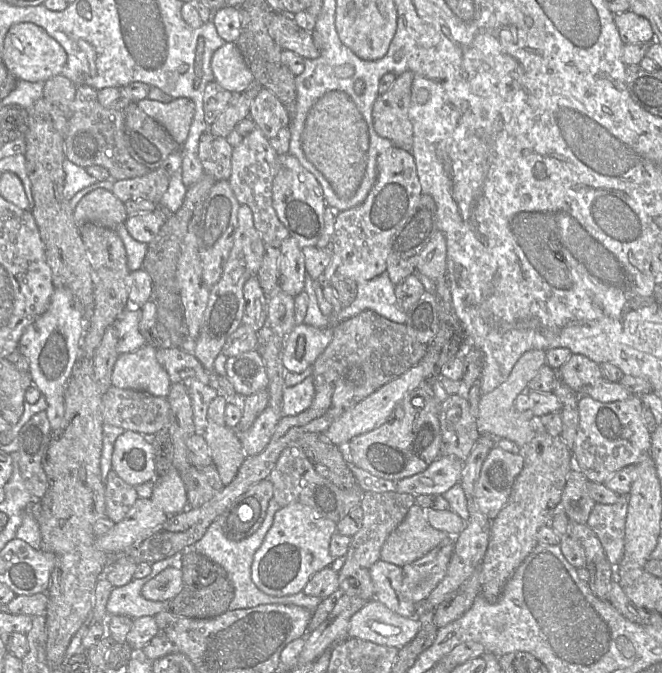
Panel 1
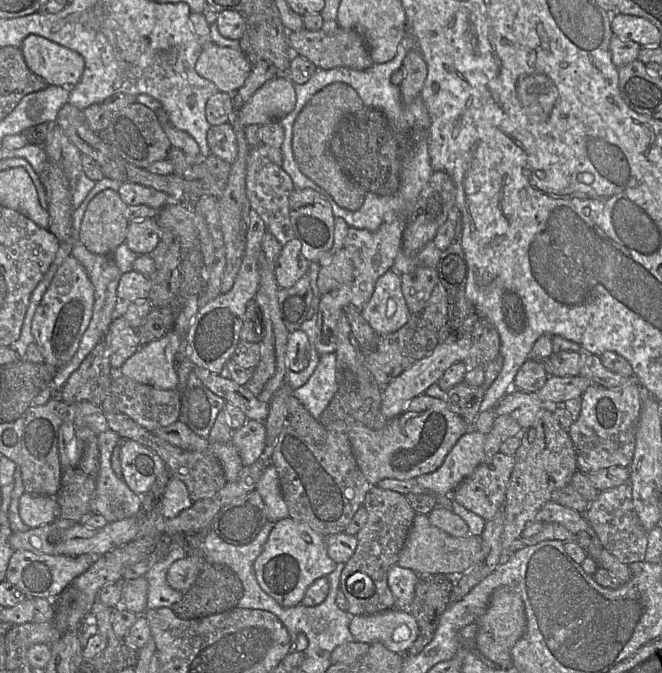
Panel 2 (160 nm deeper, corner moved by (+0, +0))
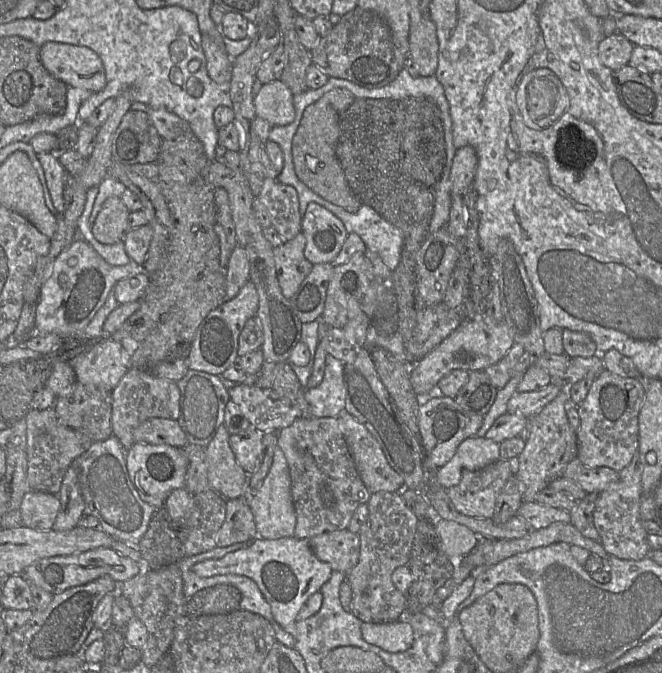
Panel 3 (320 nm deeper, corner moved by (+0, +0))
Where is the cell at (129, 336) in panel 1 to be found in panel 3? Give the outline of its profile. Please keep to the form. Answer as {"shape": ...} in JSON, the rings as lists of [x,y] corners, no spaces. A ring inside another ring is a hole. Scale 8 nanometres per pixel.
{"shape":[[[110,336],[93,342],[91,348],[67,361],[74,368],[77,382],[112,391],[130,369],[130,358],[121,343]]]}

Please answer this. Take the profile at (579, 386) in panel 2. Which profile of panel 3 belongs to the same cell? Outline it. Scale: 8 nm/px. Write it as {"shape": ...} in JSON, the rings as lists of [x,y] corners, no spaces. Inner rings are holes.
{"shape":[[[551,382],[546,387],[529,392],[516,392],[507,403],[507,412],[532,417],[544,406],[554,400],[563,390],[558,382]]]}

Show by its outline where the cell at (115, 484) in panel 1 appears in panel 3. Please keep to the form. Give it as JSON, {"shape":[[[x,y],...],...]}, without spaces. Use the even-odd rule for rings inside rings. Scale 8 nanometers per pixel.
{"shape":[[[130,368],[121,378],[117,386],[112,390],[112,432],[125,450],[134,443],[132,433],[142,422],[151,418],[166,418],[177,420],[180,414],[180,391],[176,382],[159,378],[150,370]]]}

